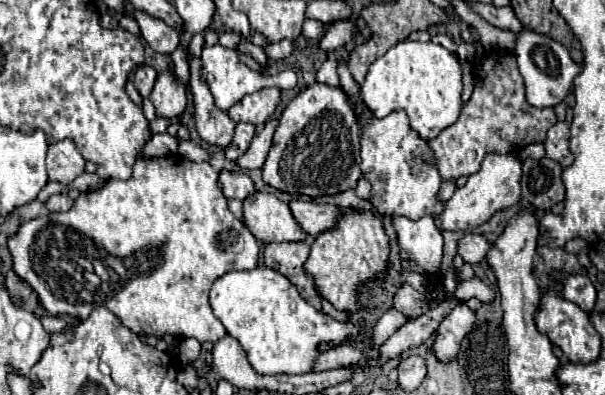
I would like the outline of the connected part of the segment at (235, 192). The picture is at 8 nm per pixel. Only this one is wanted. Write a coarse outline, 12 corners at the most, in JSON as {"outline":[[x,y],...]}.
{"outline":[[220,171],[218,185],[226,197],[244,201],[254,183],[244,171]]}

